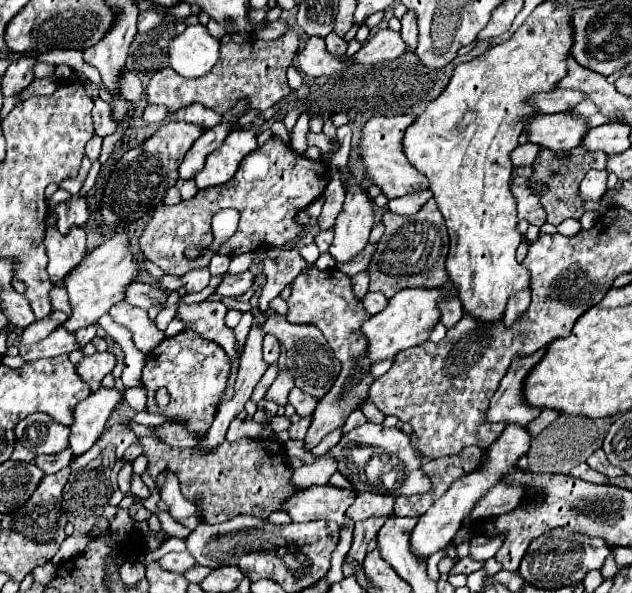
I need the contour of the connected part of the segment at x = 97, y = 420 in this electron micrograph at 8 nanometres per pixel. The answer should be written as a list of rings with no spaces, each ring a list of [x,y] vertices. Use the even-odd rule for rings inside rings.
[[[101,387],[97,393],[91,393],[85,401],[75,407],[75,423],[71,425],[69,447],[73,455],[81,455],[91,449],[91,445],[99,439],[105,429],[105,423],[119,403],[121,393],[117,389]]]

